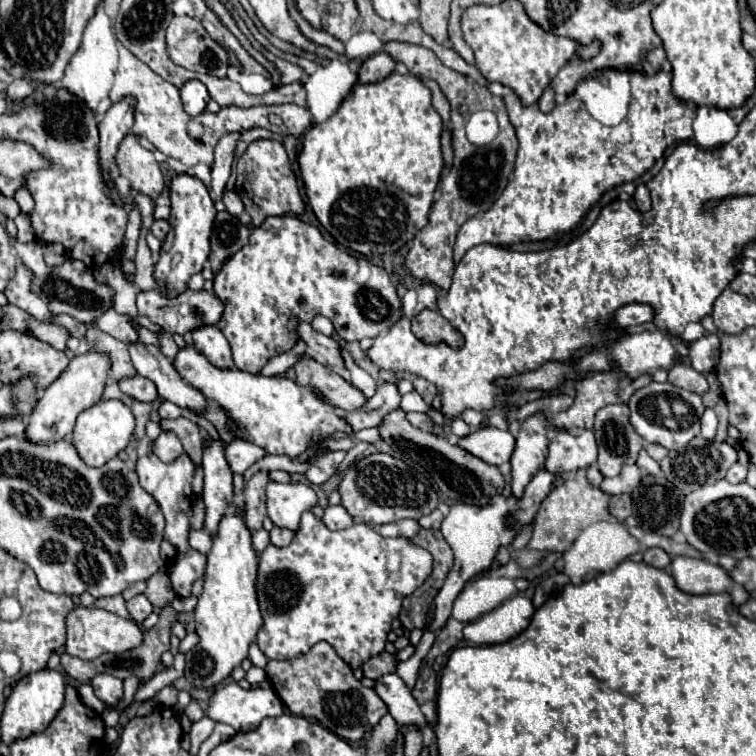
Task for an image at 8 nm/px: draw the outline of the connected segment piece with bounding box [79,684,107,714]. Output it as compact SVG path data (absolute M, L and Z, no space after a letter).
M81 684L81 686L79 686L79 694L81 694L81 700L83 700L89 708L97 710L97 714L101 714L101 712L107 708L107 704L101 702L101 700L95 696L95 692L93 692L93 688L91 688L89 684Z

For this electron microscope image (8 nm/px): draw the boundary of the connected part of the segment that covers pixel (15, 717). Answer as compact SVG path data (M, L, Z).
M43 668L39 672L27 674L25 678L21 678L9 698L5 700L5 710L3 710L3 718L1 718L1 738L3 742L9 746L15 740L23 740L29 738L31 734L43 732L49 722L57 716L57 712L63 706L63 696L65 696L65 674L59 670L49 670Z

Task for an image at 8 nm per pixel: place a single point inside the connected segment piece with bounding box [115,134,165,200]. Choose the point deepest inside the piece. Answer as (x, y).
(137, 164)

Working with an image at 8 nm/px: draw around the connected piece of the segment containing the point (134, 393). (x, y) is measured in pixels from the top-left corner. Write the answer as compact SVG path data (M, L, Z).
M143 376L125 378L125 380L119 382L119 388L121 388L127 396L131 396L131 398L135 398L135 400L139 400L139 402L153 402L153 400L159 396L155 384L153 384L149 378L143 378Z

